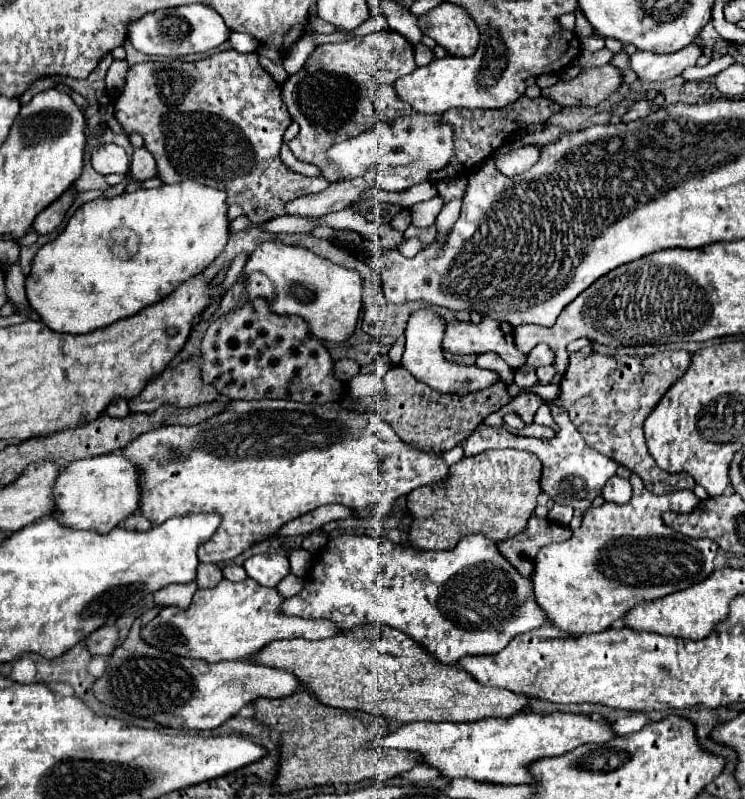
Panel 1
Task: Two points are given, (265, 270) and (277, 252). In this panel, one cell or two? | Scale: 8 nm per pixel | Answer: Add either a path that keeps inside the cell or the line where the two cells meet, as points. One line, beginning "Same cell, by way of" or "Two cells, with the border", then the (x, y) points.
Same cell, by way of (270, 260)

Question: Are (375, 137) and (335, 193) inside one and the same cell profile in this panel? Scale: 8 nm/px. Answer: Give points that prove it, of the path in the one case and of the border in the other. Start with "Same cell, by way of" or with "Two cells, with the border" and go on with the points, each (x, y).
Two cells, with the border (337, 181), (343, 182), (348, 180), (355, 180), (356, 178), (364, 177), (372, 168), (376, 168), (374, 187)

